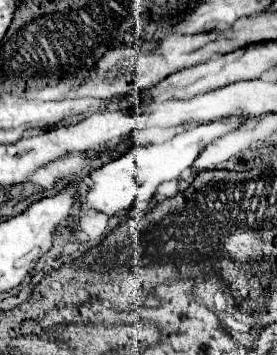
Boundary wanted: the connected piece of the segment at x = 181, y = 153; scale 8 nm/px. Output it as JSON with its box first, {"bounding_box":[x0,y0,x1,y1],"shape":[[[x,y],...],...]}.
{"bounding_box":[77,121,239,217],"shape":[[[239,121],[235,123],[209,123],[209,125],[199,125],[183,135],[173,137],[171,141],[159,143],[159,145],[145,145],[145,147],[133,147],[125,155],[111,159],[107,165],[95,169],[89,173],[89,191],[81,199],[81,209],[77,217],[83,215],[83,211],[99,211],[105,215],[115,215],[121,209],[131,207],[135,201],[149,201],[155,193],[159,183],[179,179],[183,171],[187,171],[193,161],[197,159],[199,151],[211,143],[213,139],[233,131],[239,127]]]}

